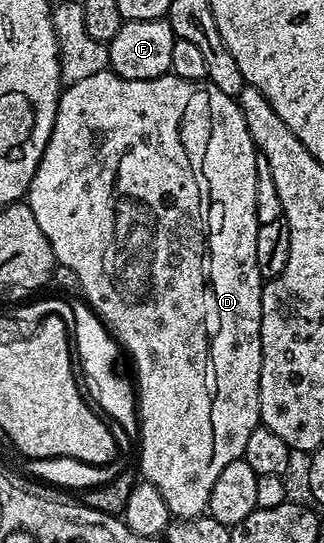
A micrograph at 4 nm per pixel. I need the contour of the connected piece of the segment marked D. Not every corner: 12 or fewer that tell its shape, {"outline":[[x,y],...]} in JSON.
{"outline":[[207,80],[60,91],[25,197],[135,359],[172,517],[261,424],[255,143]]}

